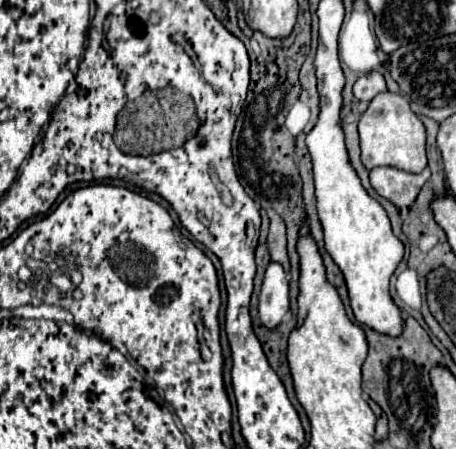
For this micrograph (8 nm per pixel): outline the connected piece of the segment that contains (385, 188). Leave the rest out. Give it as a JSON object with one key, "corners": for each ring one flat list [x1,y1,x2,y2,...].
{"corners":[[381,166,381,168,373,168,369,172,369,178,371,178,371,186,379,196,387,198,399,210,403,210,415,202,421,186,429,180,429,170,425,168,419,174,409,174,397,168]]}

